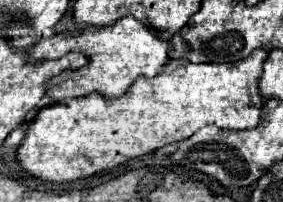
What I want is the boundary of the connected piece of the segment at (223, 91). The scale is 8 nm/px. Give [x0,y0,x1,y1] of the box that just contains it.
[16,50,266,182]

